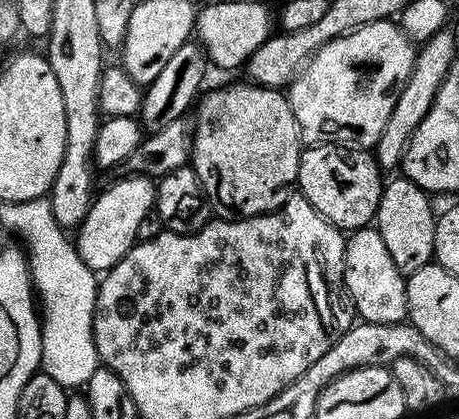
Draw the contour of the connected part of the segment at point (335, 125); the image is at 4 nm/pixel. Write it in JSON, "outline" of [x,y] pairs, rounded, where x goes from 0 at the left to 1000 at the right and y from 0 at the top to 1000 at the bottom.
{"outline":[[[850,43],[765,67],[693,115],[664,146],[662,160],[638,184],[627,210],[632,258],[641,265],[660,337],[675,348],[732,344],[791,358],[813,356],[828,320],[837,320],[837,301],[845,301],[845,272],[854,272],[867,227],[902,174],[904,131],[906,115],[893,88]]]}

